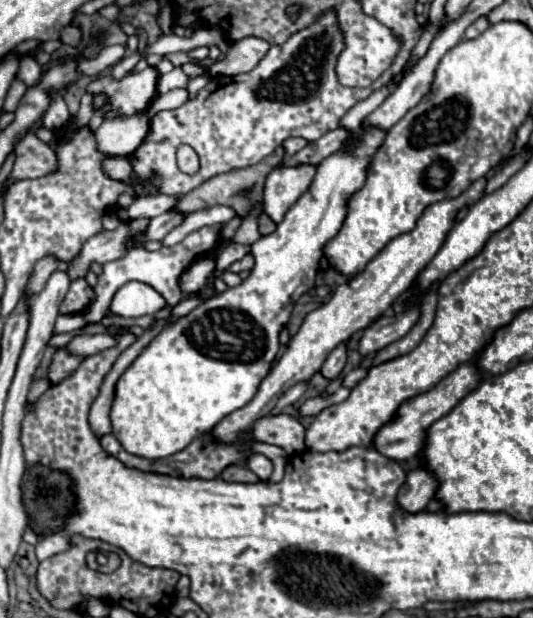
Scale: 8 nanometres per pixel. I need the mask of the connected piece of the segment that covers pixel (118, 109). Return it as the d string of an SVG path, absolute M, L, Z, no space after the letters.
M146 67L142 73L128 73L122 81L112 81L110 77L96 79L88 85L88 91L92 91L94 107L98 109L104 101L104 97L110 97L112 109L106 113L106 117L116 115L132 115L134 111L146 109L146 105L156 95L156 71L154 67Z

